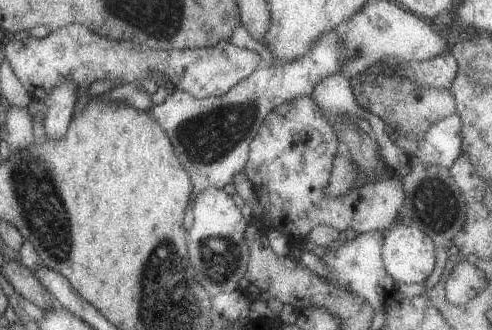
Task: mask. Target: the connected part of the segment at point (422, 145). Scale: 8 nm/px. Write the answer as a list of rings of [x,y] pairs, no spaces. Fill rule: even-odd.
[[[456,113],[430,123],[421,139],[407,139],[400,131],[385,127],[385,133],[407,157],[416,156],[423,163],[451,169],[453,161],[462,154],[460,128],[461,119]]]

